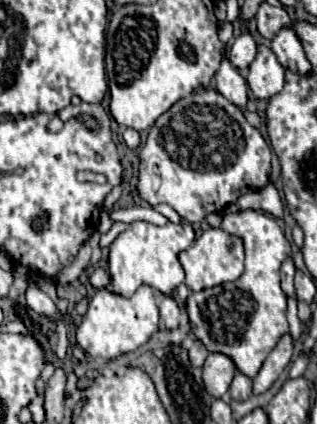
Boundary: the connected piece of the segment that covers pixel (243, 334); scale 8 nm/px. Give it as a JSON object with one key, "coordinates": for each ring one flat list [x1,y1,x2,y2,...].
{"coordinates":[[246,209,228,213,222,217,220,227,242,239,246,253,244,273,232,283,222,283,194,293,198,317,196,313,192,315,190,331,210,353,228,355,236,369,252,379,260,371,266,355,276,347,278,339,288,333,286,295,280,289,280,267,282,261,290,257,290,243,280,225,262,211]]}

